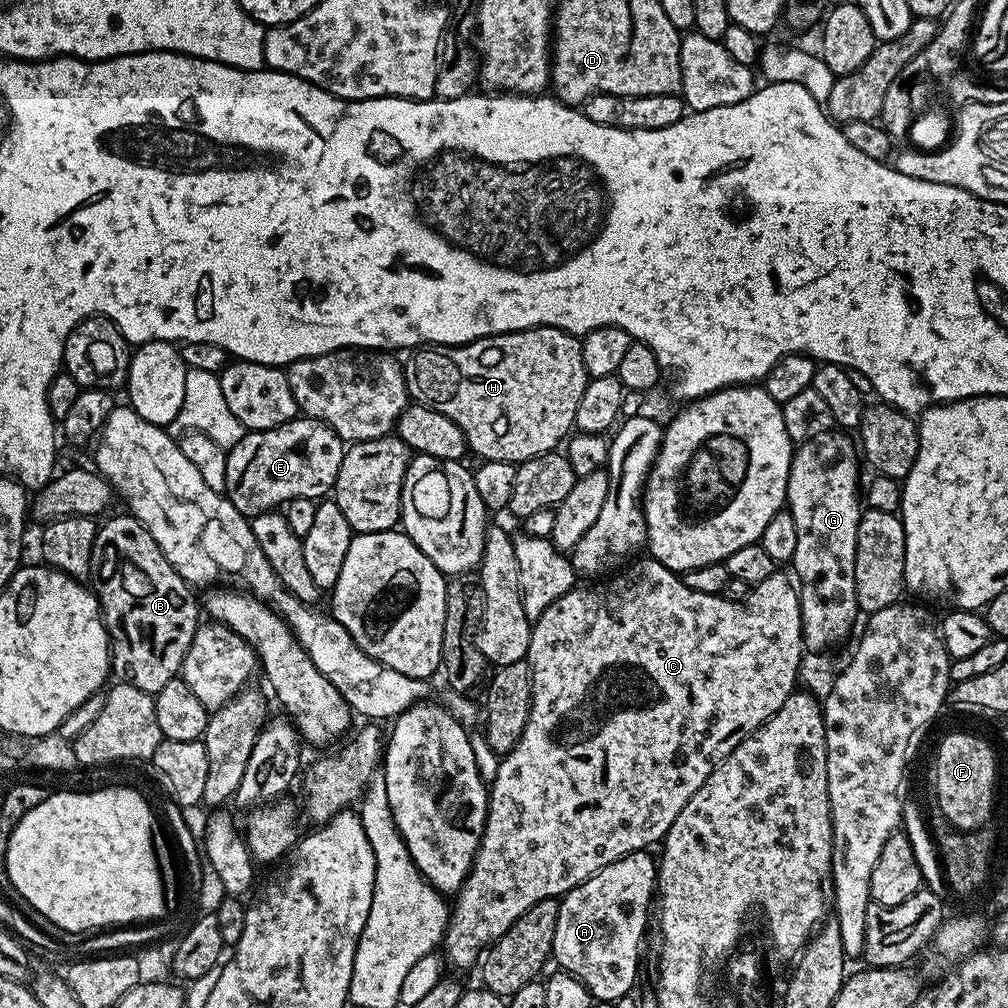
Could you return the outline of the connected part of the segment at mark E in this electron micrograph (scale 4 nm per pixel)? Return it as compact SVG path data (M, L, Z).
M303 414L270 430L245 431L244 437L227 449L224 492L228 501L249 518L279 509L289 500L327 497L335 489L345 447L345 441L329 424Z

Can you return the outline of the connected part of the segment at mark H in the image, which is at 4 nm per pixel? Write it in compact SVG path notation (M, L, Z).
M527 328L521 332L500 332L497 336L483 336L472 340L469 344L433 344L421 346L411 353L407 361L403 361L404 381L408 387L409 397L417 404L425 404L427 408L438 410L438 414L446 414L450 422L454 422L464 432L469 449L480 455L481 461L501 460L517 465L522 460L529 460L561 447L562 441L573 431L576 423L578 402L582 402L582 390L586 390L590 379L586 366L582 362L582 343L573 333L563 332L560 328Z

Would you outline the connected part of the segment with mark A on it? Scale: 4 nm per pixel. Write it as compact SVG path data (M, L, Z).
M651 851L631 852L621 860L606 864L591 878L564 893L560 900L558 922L554 926L554 946L552 956L559 967L578 978L590 990L593 1001L608 1000L629 995L636 984L640 972L640 939L648 924L648 907L653 907L654 893L658 888L658 864Z

